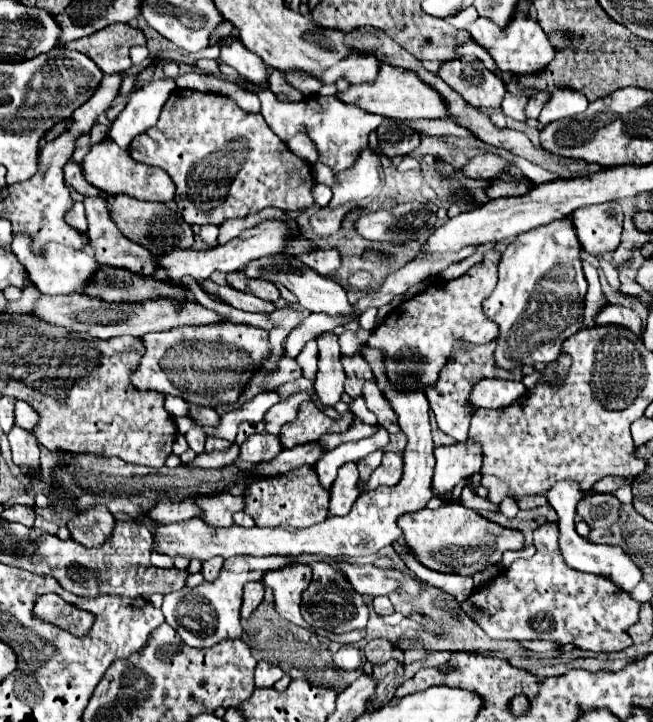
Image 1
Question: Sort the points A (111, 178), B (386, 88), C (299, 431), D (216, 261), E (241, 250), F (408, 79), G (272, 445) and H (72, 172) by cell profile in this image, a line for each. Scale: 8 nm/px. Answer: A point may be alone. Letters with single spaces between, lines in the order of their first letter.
A
B F
C
D E
G
H

